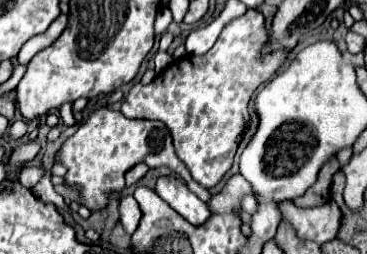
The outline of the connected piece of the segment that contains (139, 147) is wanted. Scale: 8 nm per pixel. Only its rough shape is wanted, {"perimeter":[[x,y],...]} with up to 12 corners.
{"perimeter":[[95,109],[59,149],[79,205],[107,207],[141,161],[191,183],[159,121]]}

